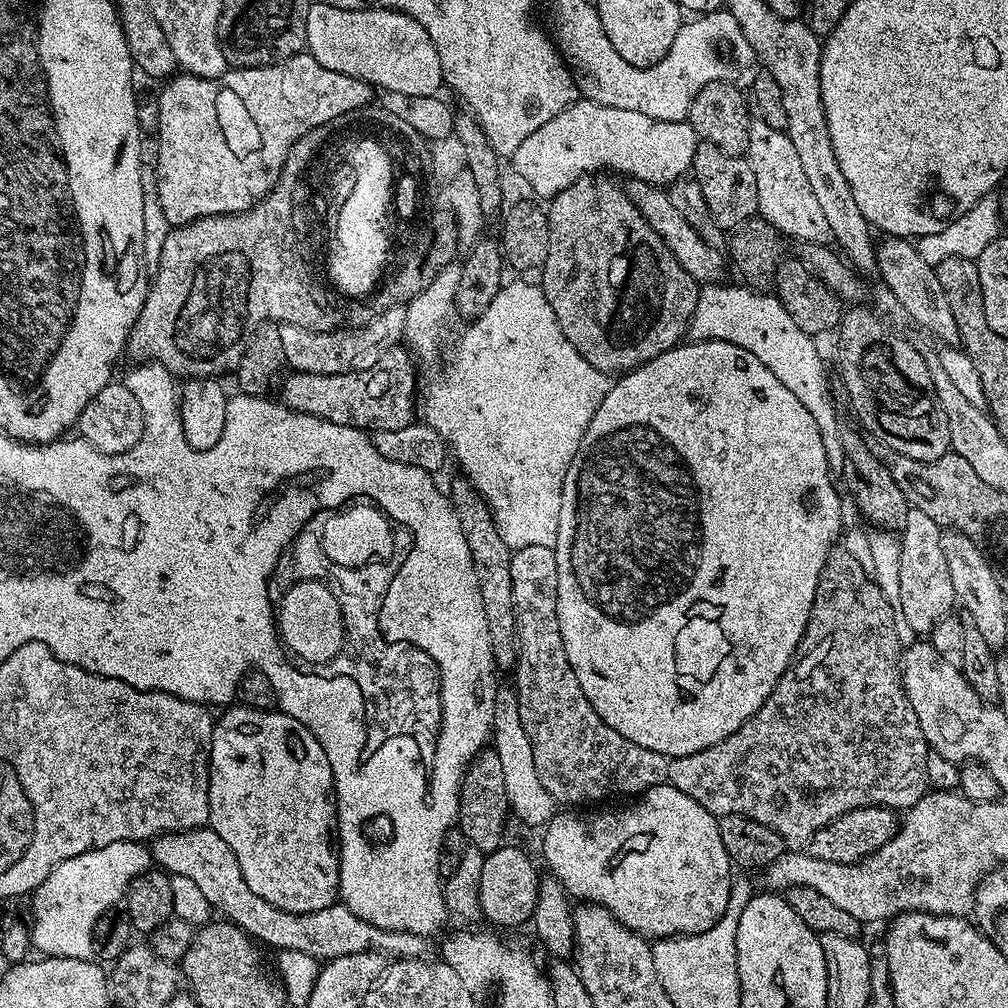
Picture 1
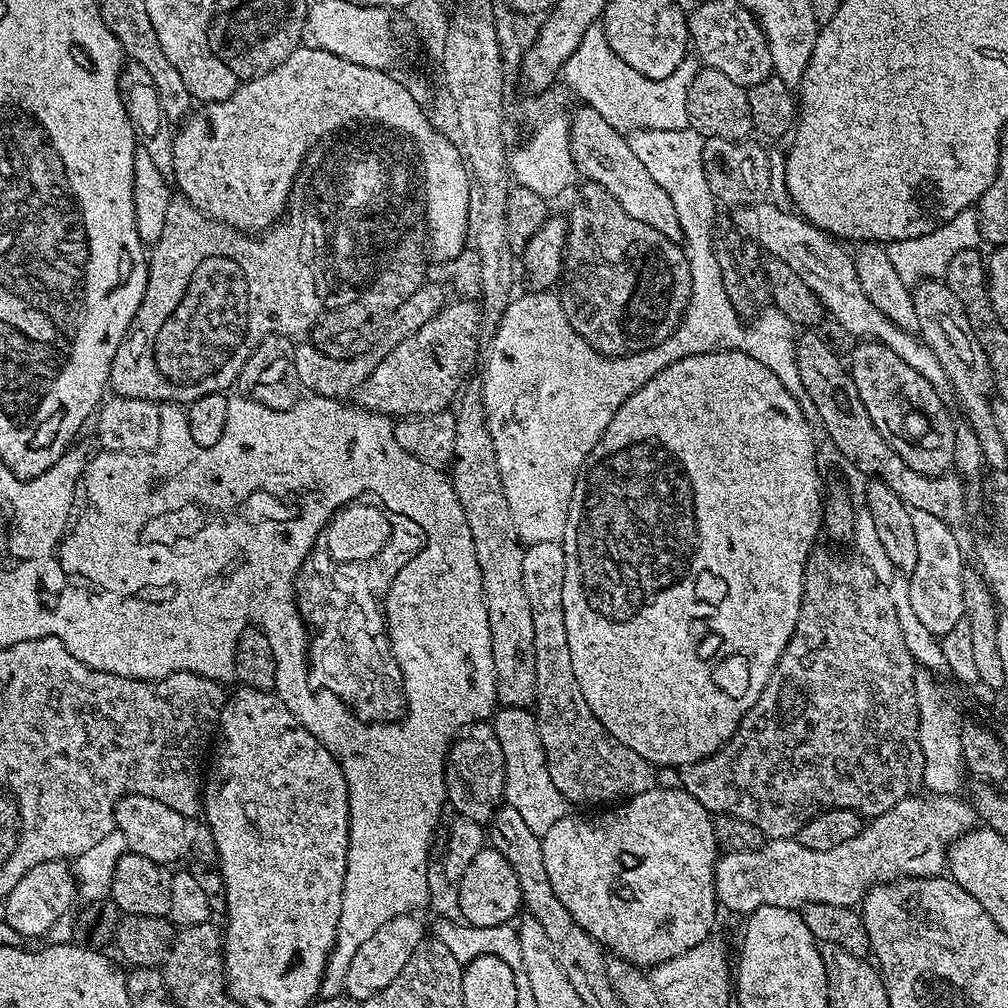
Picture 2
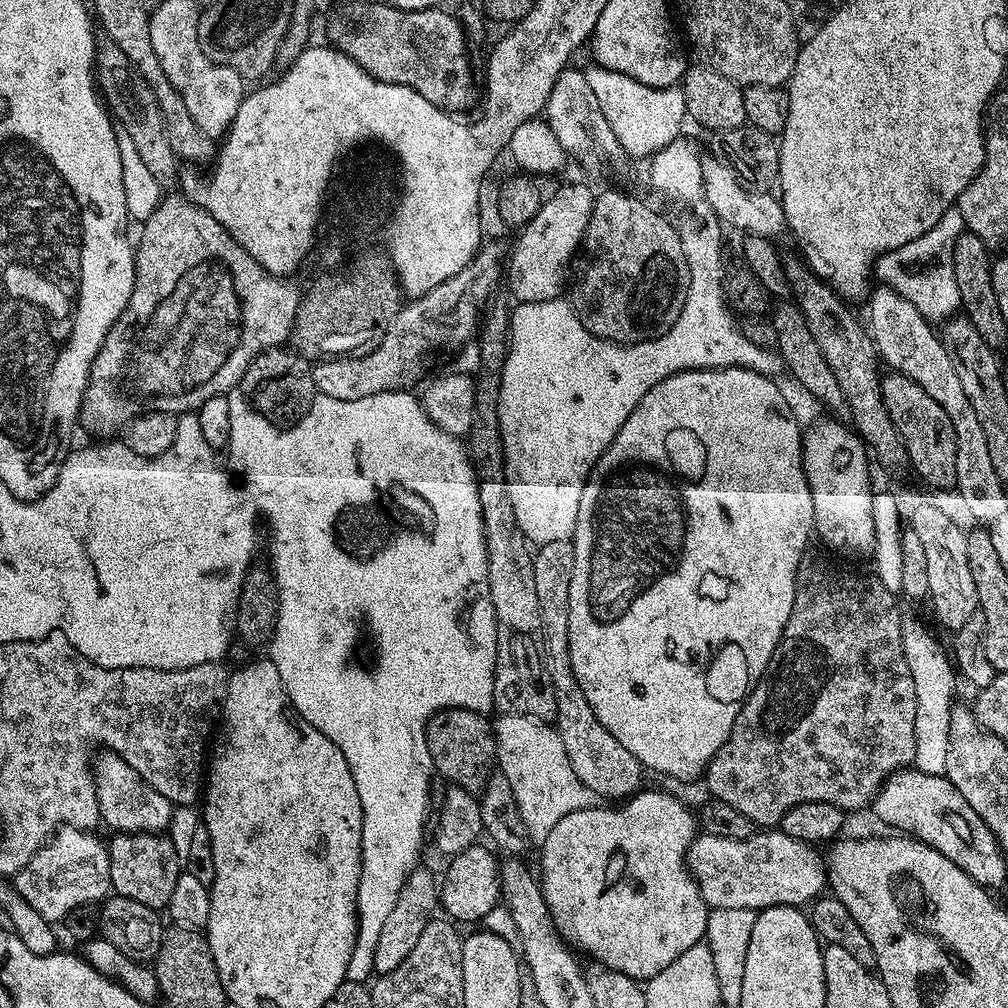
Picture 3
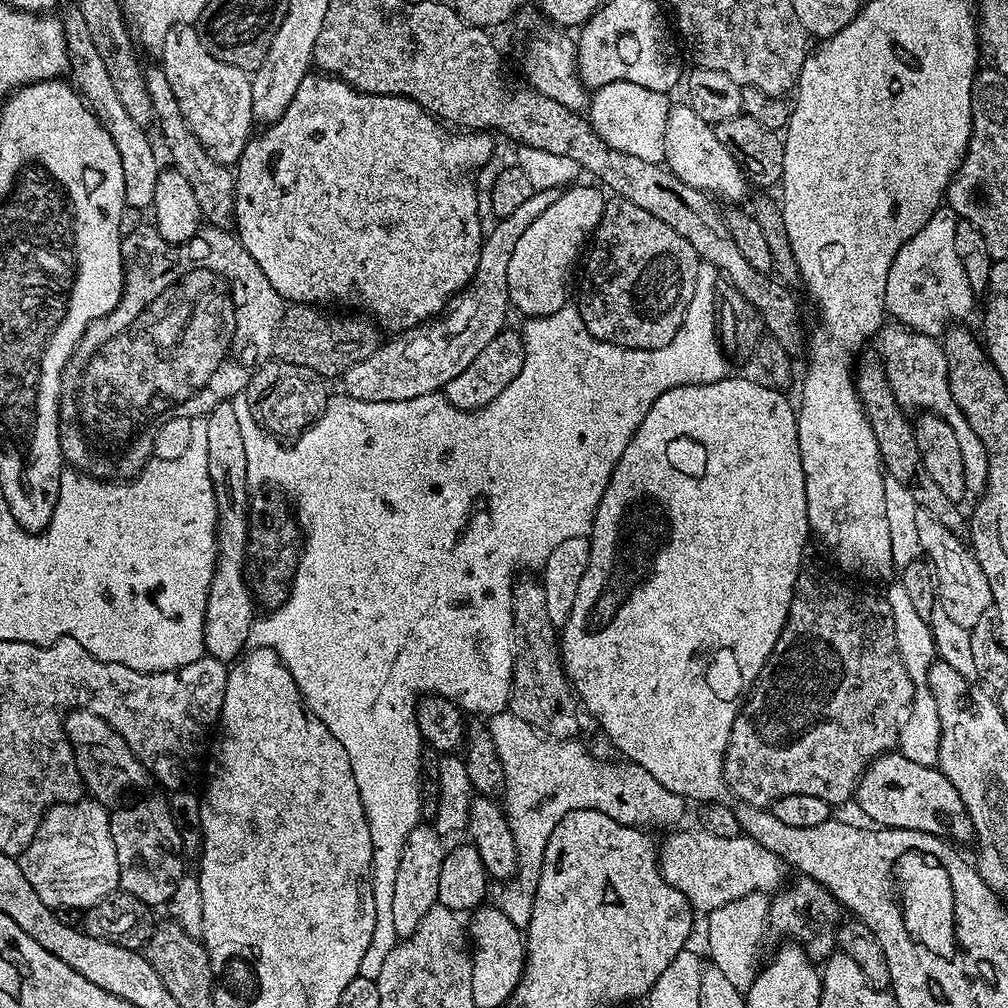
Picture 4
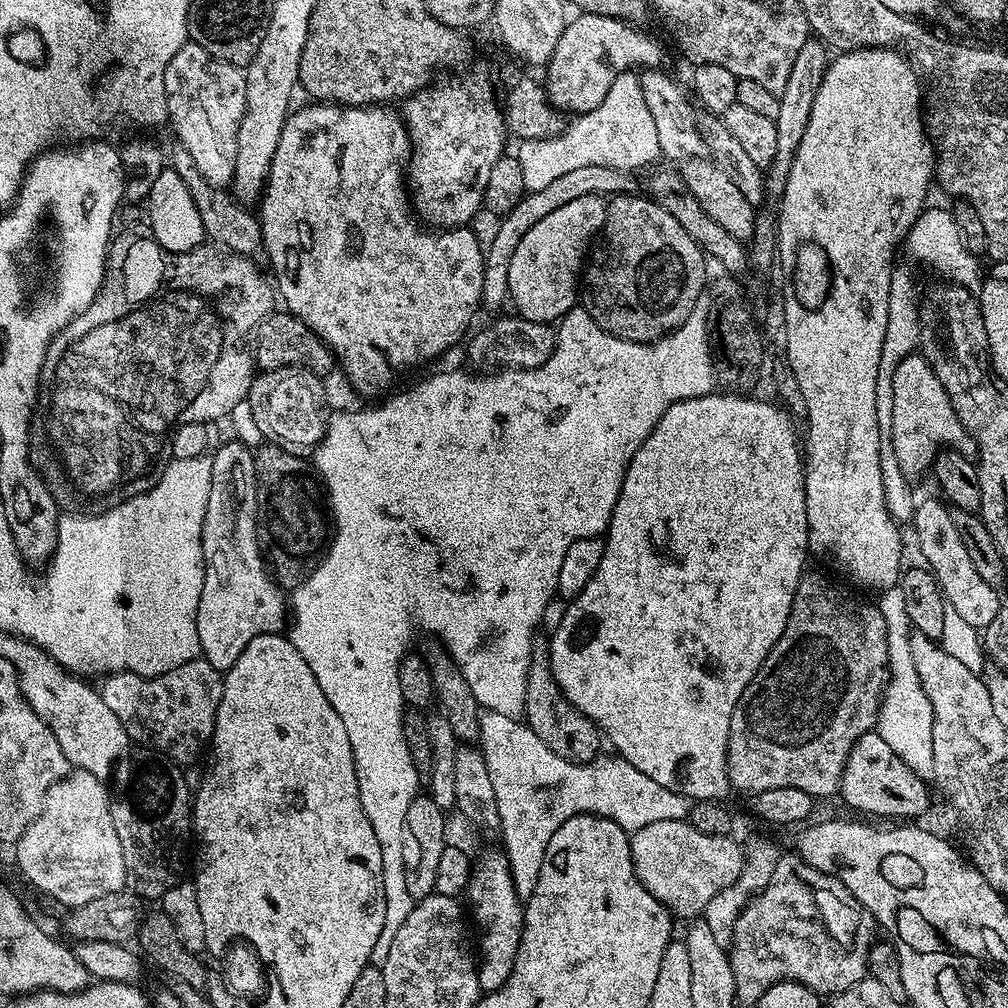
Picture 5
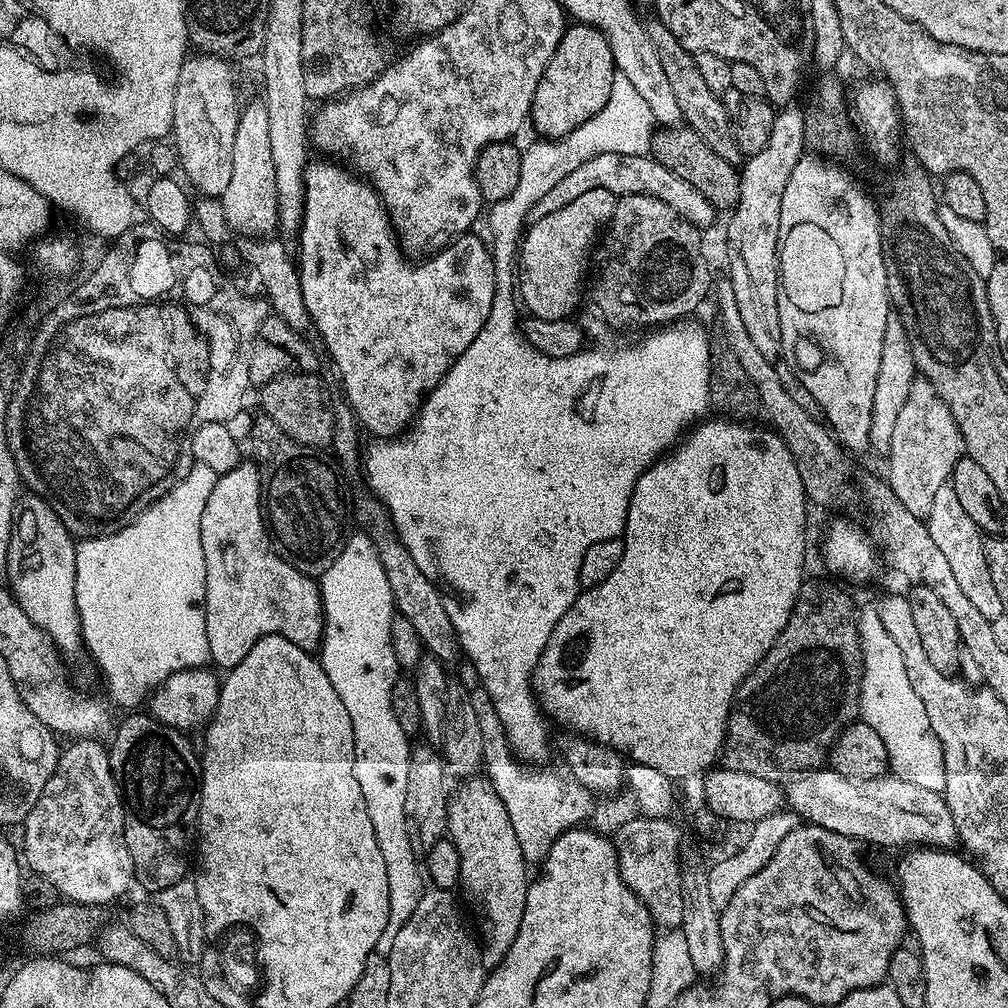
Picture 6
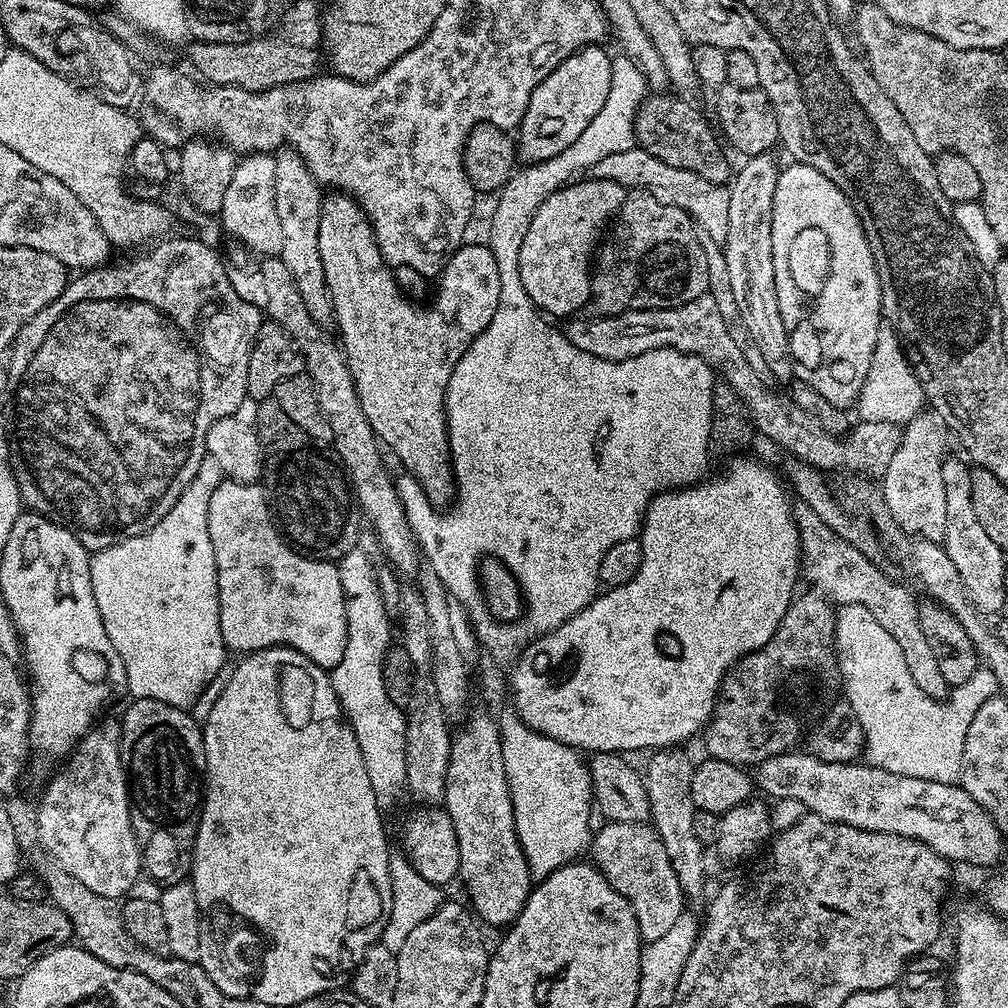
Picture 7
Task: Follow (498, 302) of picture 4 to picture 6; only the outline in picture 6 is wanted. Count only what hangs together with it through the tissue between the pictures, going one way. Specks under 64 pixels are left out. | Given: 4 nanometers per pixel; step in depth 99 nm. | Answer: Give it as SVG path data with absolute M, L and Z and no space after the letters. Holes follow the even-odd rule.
M598 154L582 162L582 166L578 166L571 174L562 174L562 179L539 202L534 202L534 210L530 210L528 219L535 222L546 218L546 214L554 214L554 210L562 210L562 206L574 202L578 194L587 194L589 190L610 190L610 194L614 194L617 198L634 194L653 196L666 202L670 210L686 218L697 230L710 227L712 219L718 216L718 209L698 189L690 186L686 178L678 178L674 170L666 170L666 166L662 166L662 162L658 162L651 155Z

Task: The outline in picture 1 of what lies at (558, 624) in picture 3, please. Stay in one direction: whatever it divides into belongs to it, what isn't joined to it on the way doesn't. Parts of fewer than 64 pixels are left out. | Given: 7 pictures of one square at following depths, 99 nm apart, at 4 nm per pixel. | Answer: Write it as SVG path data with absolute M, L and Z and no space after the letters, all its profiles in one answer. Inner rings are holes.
M522 546L515 549L510 562L510 578L512 579L512 601L516 611L516 634L518 637L518 655L514 669L514 675L516 675L514 695L518 702L518 716L522 718L522 728L526 730L526 738L530 738L530 746L534 750L534 766L538 770L538 779L542 782L542 786L546 786L546 790L550 790L550 794L561 805L584 806L587 805L584 804L587 800L604 800L607 796L628 796L624 798L632 798L654 786L668 783L669 757L658 754L654 750L646 750L642 746L622 738L622 734L618 734L618 730L606 726L606 722L602 722L598 710L594 710L594 706L590 706L586 694L582 694L582 686L578 686L578 678L570 666L570 658L566 658L566 646L562 642L562 630L558 626L558 610L556 609L556 603L558 602L558 562L556 561L556 549L546 546Z

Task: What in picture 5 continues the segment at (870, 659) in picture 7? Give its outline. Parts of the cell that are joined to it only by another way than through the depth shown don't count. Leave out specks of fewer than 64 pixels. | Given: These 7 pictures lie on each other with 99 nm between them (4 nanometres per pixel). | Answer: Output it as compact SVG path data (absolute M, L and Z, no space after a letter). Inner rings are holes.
M900 614L888 621L888 687L880 702L880 716L875 731L925 782L934 774L934 750L932 749L932 707L918 682L918 670L914 670L914 657L910 654L910 625L908 617Z

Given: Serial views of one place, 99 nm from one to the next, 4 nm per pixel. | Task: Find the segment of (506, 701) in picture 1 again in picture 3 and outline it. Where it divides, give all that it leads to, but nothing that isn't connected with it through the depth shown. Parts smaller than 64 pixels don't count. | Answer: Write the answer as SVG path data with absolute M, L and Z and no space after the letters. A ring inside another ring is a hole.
M500 714L495 718L495 759L499 771L504 772L506 778L510 778L510 786L514 786L518 814L522 814L529 841L533 845L543 846L546 838L550 838L550 830L554 830L554 826L558 826L566 814L597 807L598 797L582 786L574 774L566 758L566 746L562 746L562 740L551 723L535 720L533 716L515 714Z

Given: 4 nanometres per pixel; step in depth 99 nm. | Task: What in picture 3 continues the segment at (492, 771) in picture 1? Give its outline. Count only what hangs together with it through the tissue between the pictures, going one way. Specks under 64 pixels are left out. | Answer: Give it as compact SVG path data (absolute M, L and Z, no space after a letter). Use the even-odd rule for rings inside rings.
M447 708L428 720L423 739L425 753L435 773L455 787L476 794L483 791L495 761L496 741L491 723L481 713L465 708Z

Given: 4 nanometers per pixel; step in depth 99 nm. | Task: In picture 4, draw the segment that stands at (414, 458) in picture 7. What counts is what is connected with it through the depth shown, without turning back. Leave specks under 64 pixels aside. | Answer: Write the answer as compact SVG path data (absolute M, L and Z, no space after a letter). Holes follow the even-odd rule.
M310 74L306 78L302 78L302 82L298 86L298 94L294 94L294 98L290 102L290 106L286 106L282 118L278 118L273 124L267 125L263 131L264 133L261 136L256 134L249 139L248 144L244 147L243 154L240 155L240 159L234 168L236 178L236 219L234 221L234 232L241 246L251 254L254 262L258 262L262 274L266 274L266 279L270 281L270 286L274 286L274 290L278 290L278 294L285 302L311 304L313 306L332 306L328 304L348 304L353 296L366 311L372 312L368 314L381 329L387 330L389 328L389 333L395 334L404 331L405 328L413 328L419 324L427 324L435 320L437 316L447 309L449 300L472 281L472 276L476 273L476 267L478 266L478 254L480 253L480 245L482 243L482 228L480 232L480 200L476 197L476 184L468 177L468 172L482 167L491 158L492 151L496 148L495 142L488 137L491 135L487 131L449 130L432 113L426 111L422 106L418 106L406 96L372 96L368 92L357 92L355 88L350 87L344 80L338 80L335 76L327 74Z

